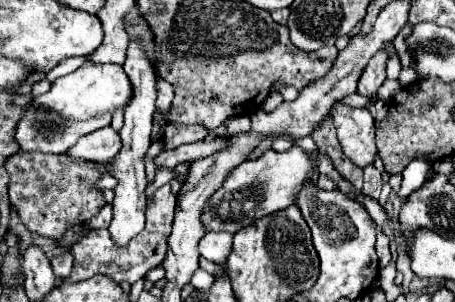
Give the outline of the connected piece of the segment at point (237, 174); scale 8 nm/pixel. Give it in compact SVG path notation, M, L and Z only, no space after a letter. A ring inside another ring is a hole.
M291 148L289 152L273 152L267 150L263 156L259 156L257 160L247 160L241 162L221 184L221 188L217 192L211 194L211 198L205 202L205 208L201 212L201 220L205 224L205 232L231 232L235 234L237 230L249 226L251 222L269 216L273 212L279 212L287 206L291 206L295 202L297 192L301 190L301 184L305 180L313 178L313 172L317 174L327 174L329 178L333 178L333 182L337 184L337 188L341 188L345 194L349 194L351 198L355 198L357 202L361 202L367 212L371 214L371 218L375 220L375 224L383 226L383 222L389 222L385 210L379 206L377 200L363 196L361 192L355 192L351 188L349 182L341 180L341 176L335 172L335 168L331 166L331 160L319 152L317 162L313 162L313 158L309 158L301 148Z

